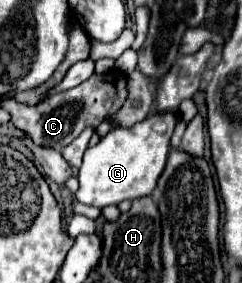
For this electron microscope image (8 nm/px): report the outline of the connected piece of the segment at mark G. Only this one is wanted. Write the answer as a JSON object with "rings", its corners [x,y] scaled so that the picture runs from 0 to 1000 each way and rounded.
{"rings":[[[645,399],[612,406],[595,428],[529,449],[529,456],[463,456],[438,484],[421,484],[388,519],[355,527],[339,590],[322,604],[331,668],[314,682],[322,710],[380,731],[438,731],[488,724],[521,703],[603,696],[636,675],[653,625],[678,604],[694,534],[702,534],[702,484],[727,442],[719,399]]]}

